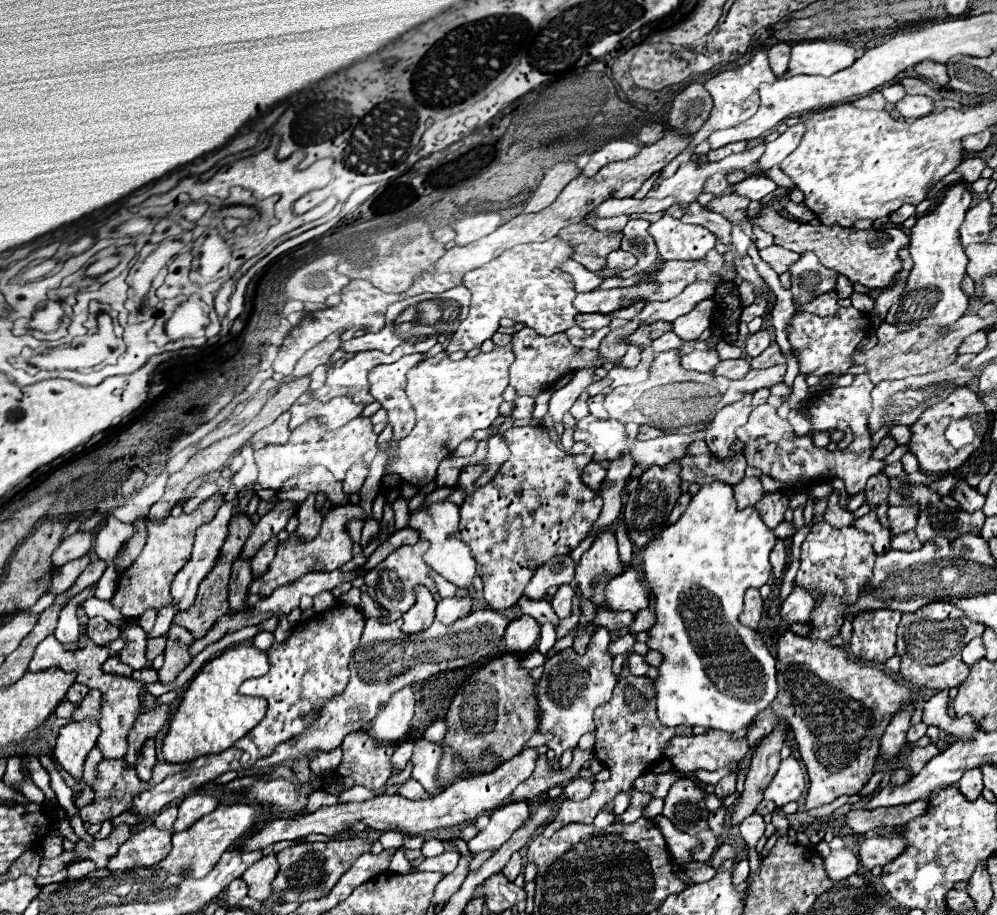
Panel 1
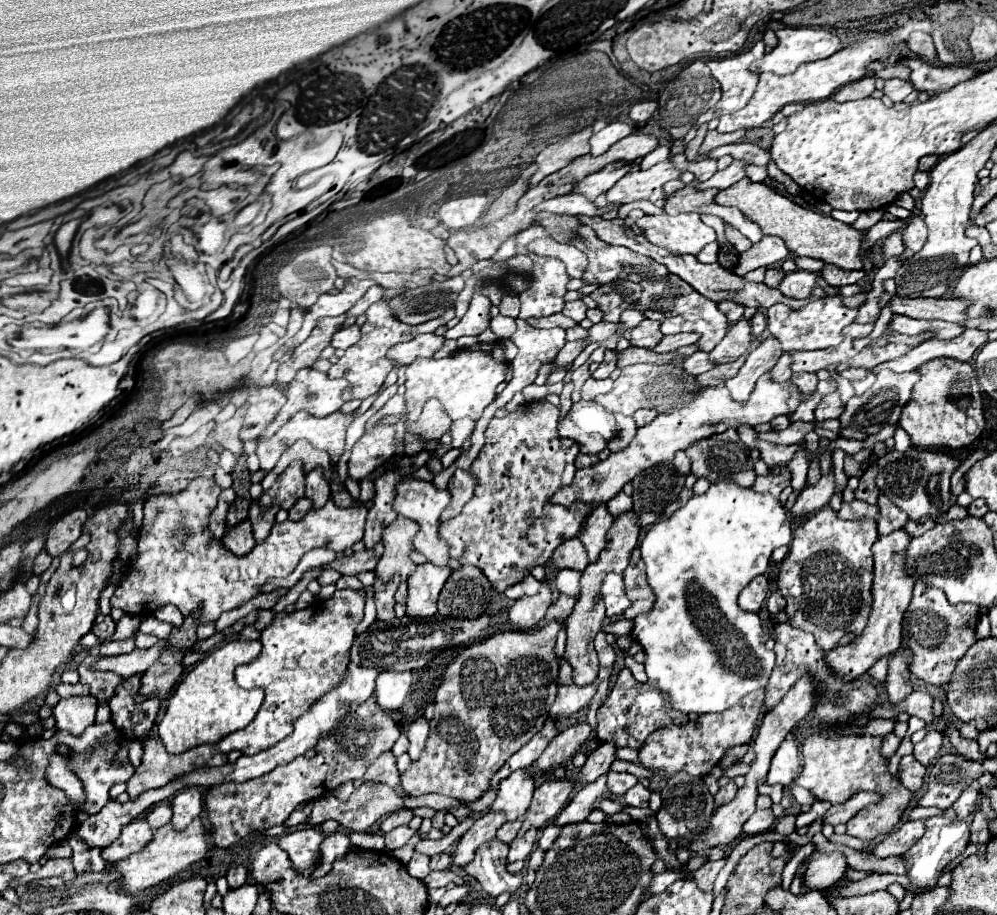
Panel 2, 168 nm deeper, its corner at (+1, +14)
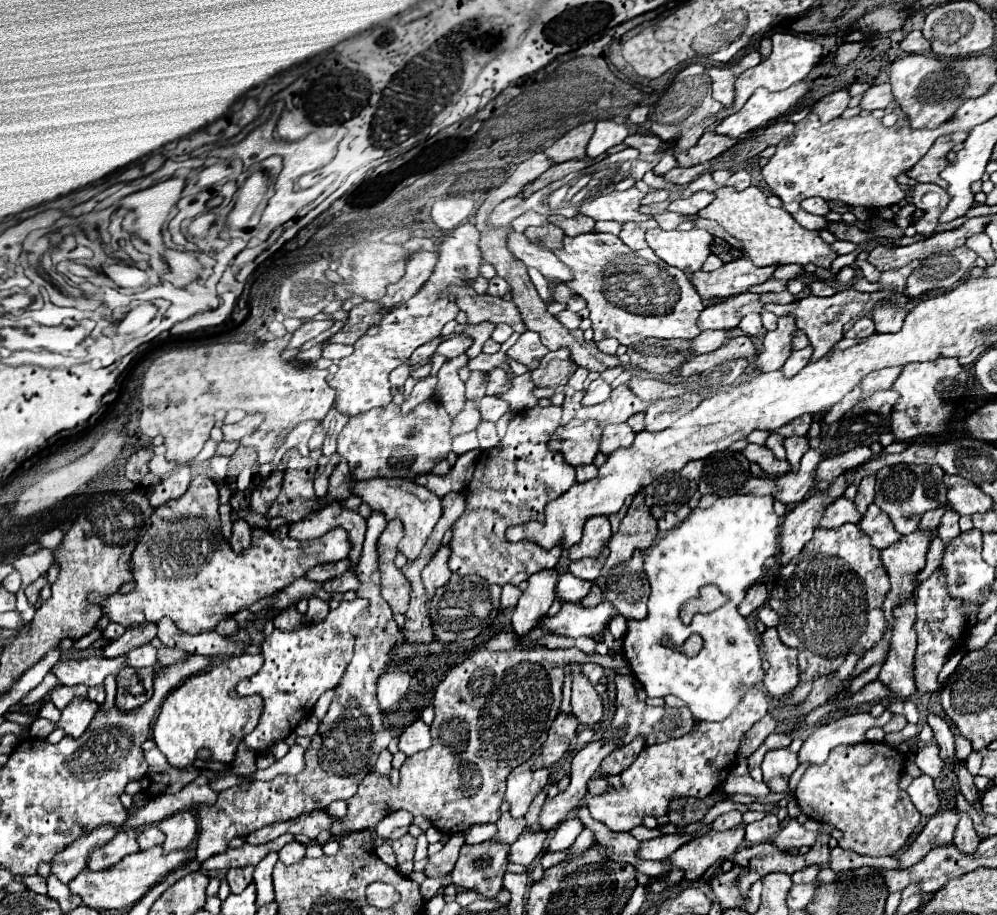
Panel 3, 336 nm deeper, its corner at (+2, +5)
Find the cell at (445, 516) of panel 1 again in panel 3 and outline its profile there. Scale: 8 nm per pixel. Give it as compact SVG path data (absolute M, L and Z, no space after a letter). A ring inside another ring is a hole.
M370 479L370 481L352 481L350 489L354 495L360 495L364 503L368 503L372 509L382 511L388 519L400 519L404 525L404 537L402 543L398 545L400 553L404 553L410 561L418 559L422 553L422 547L432 533L434 525L438 523L442 515L442 503L440 497L430 493L428 489L420 487L418 483L410 479Z

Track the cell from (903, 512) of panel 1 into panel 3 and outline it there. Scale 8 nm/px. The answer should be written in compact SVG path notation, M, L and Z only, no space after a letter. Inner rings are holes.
M874 503L868 507L866 515L862 517L860 529L866 531L866 535L870 535L876 549L886 549L892 543L896 543L900 537L900 533L890 523L890 517L884 511L880 511Z

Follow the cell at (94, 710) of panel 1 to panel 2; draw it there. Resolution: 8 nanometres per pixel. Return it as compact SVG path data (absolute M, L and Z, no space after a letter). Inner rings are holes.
M57 684L55 692L61 698L69 698L69 696L79 696L79 694L89 694L85 684Z

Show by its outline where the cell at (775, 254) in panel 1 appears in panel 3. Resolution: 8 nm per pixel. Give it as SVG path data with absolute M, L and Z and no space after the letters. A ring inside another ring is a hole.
M740 257L736 261L724 263L718 271L704 273L696 271L692 275L692 283L702 299L710 297L732 297L748 291L752 285L766 281L776 269L774 265L758 267L750 261L750 257Z

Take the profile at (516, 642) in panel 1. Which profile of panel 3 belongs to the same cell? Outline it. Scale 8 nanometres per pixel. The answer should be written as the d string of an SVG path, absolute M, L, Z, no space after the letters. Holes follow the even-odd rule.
M554 569L534 573L528 579L528 589L522 593L512 615L512 627L520 637L528 635L546 617L554 601L556 581L558 573Z

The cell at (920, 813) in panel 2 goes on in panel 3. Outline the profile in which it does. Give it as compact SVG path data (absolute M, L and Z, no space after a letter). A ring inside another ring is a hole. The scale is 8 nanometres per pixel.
M958 811L958 815L960 815L960 821L958 821L956 831L954 831L954 843L956 843L958 847L962 847L962 851L970 853L974 847L978 847L980 837L978 837L978 833L976 833L976 829L974 829L974 823L972 823L972 819L968 817L968 813L960 813L960 811Z

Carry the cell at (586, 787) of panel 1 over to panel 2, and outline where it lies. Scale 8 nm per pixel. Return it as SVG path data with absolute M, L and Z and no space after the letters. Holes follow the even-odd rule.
M603 742L603 744L599 746L599 750L595 750L595 752L591 752L591 754L587 756L585 766L581 768L579 782L581 782L581 784L591 784L591 782L595 782L599 776L607 774L607 772L609 772L609 766L611 766L613 760L617 758L615 752L617 752L615 742Z

